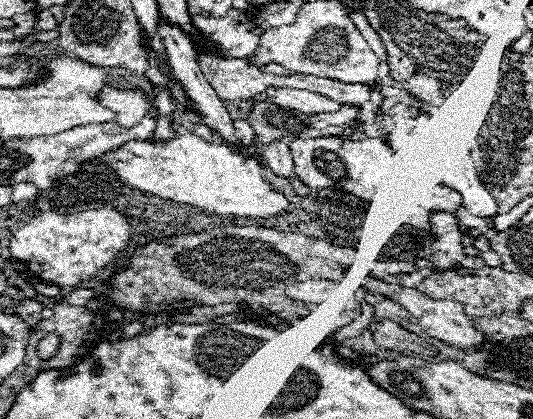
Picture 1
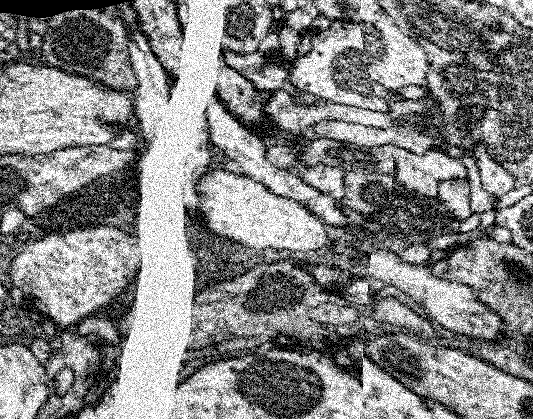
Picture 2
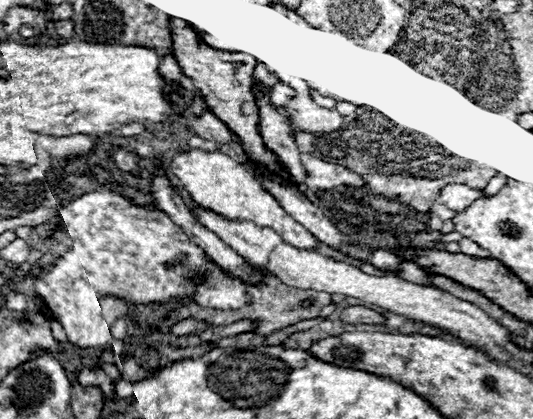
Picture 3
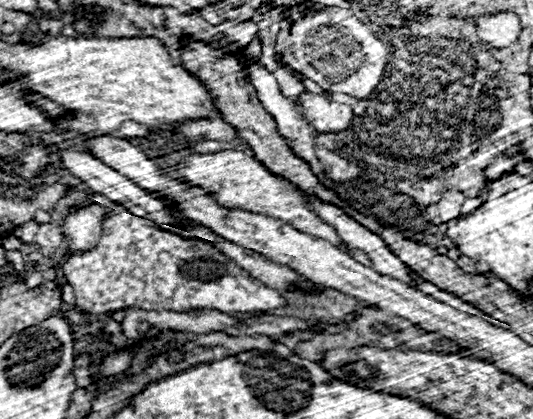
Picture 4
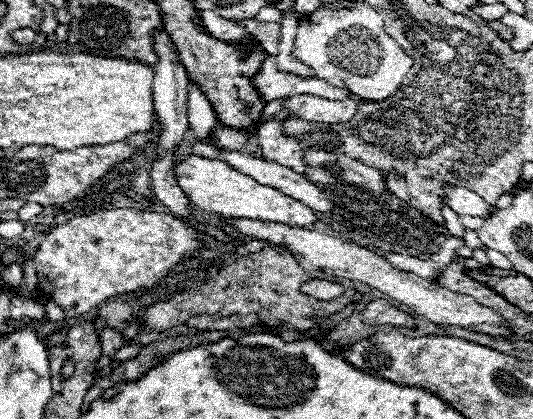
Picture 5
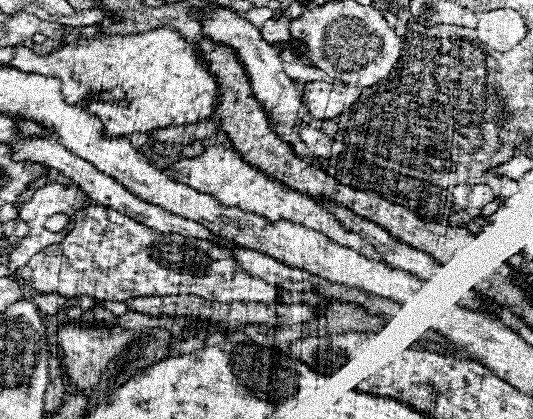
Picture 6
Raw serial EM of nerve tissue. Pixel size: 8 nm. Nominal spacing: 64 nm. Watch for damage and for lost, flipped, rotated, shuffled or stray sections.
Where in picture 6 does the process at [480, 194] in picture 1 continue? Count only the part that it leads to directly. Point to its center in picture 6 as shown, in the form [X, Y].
[480, 197]

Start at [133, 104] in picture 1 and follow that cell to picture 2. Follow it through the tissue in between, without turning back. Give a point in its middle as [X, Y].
[129, 138]

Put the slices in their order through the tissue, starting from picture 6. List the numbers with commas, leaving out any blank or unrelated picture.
6, 4, 3, 5, 2, 1

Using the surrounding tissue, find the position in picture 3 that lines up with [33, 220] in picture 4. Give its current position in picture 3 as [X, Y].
[8, 236]

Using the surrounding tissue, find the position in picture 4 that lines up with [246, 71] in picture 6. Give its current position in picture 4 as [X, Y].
[245, 82]

